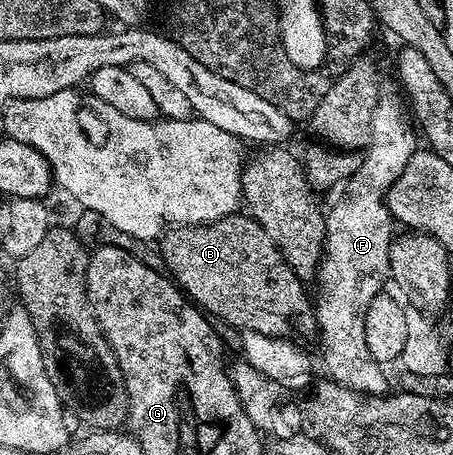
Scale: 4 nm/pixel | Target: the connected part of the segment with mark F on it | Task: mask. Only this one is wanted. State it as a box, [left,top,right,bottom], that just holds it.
[314,93,417,394]

